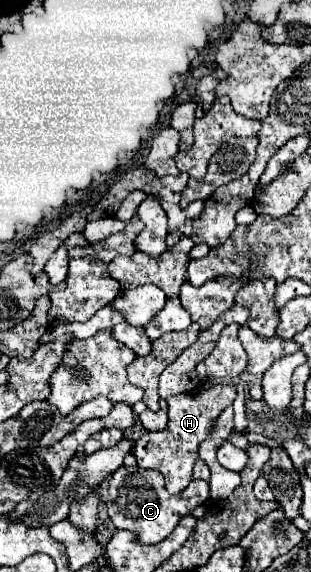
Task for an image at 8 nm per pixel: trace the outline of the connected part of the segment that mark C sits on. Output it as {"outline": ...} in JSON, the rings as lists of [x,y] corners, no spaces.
{"outline":[[[122,465],[110,479],[108,489],[108,517],[116,529],[128,529],[136,535],[136,541],[142,545],[156,545],[164,541],[180,521],[180,517],[192,513],[198,505],[208,499],[208,483],[206,481],[190,481],[190,485],[178,493],[170,495],[164,485],[164,477],[160,471],[142,469],[138,465],[126,467]]]}

